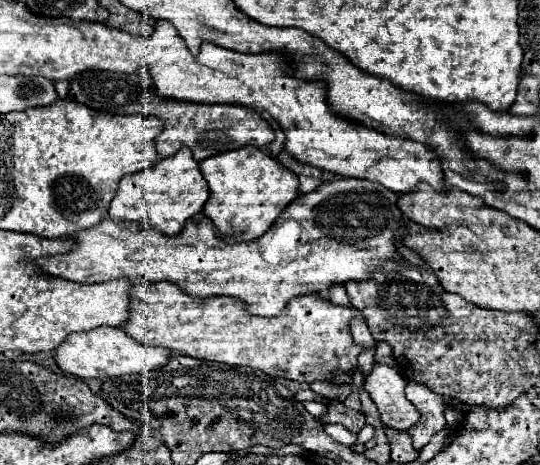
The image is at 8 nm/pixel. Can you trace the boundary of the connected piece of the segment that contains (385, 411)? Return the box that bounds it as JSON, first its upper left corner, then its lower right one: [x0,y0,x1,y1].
[364,364,420,430]

